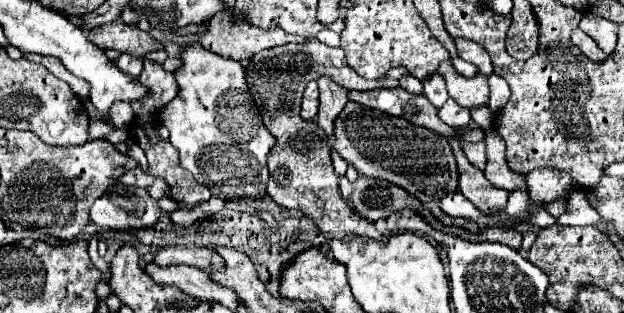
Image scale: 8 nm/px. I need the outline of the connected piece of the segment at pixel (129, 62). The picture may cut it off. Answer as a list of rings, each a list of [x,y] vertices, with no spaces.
[[[120,54],[116,64],[118,64],[118,68],[122,68],[122,72],[126,72],[130,76],[136,76],[136,78],[142,72],[142,60],[136,58],[136,56],[130,56],[130,54]]]

